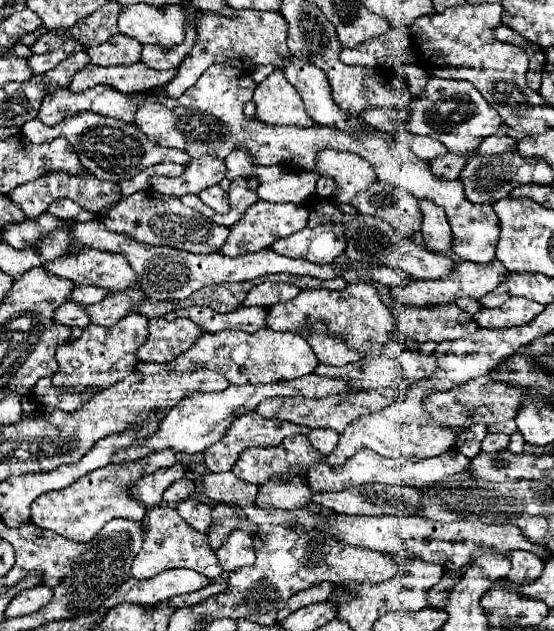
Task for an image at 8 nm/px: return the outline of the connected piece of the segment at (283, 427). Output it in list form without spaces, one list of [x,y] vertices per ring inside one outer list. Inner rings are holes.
[[[251,411],[251,413],[245,413],[241,417],[235,417],[231,421],[231,425],[227,427],[225,435],[221,437],[221,441],[217,441],[215,445],[207,447],[203,451],[203,463],[205,467],[211,471],[211,473],[221,473],[221,471],[231,471],[231,465],[237,461],[239,453],[247,447],[253,447],[253,445],[265,445],[265,447],[273,447],[273,445],[279,445],[285,437],[289,435],[295,435],[295,433],[307,433],[309,429],[307,427],[301,427],[301,425],[295,425],[295,423],[289,423],[289,421],[279,421],[279,419],[267,419],[267,417],[261,417],[257,411]]]

